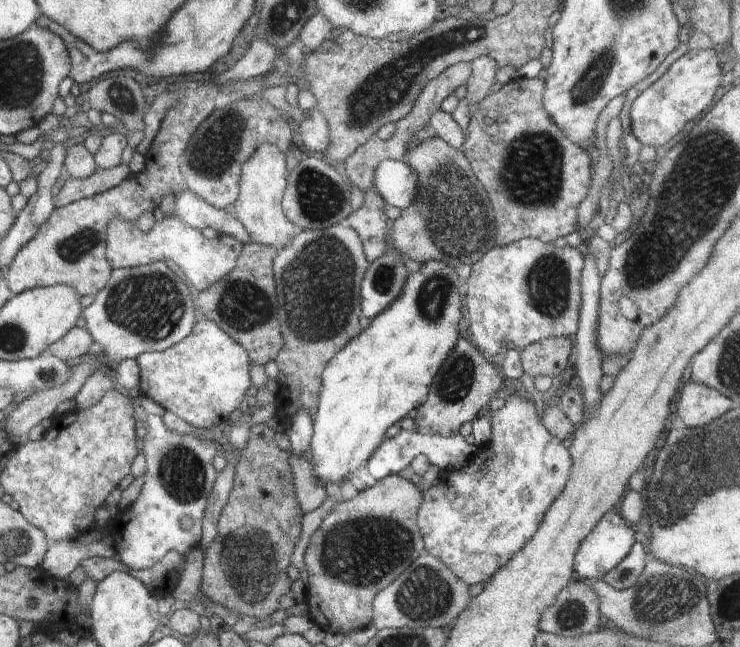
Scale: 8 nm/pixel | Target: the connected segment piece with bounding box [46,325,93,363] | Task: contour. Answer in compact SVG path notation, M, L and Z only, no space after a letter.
M74 325L62 339L52 343L46 350L64 362L75 363L86 356L92 342L93 338L86 328Z

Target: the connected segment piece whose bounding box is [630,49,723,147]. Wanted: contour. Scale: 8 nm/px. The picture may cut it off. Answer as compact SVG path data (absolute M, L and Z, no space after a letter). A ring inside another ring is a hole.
M690 49L631 104L632 133L644 145L655 147L670 142L690 120L708 108L722 76L714 49Z

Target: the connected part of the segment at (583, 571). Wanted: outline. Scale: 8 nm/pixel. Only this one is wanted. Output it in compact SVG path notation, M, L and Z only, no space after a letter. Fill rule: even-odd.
M606 512L599 523L592 529L586 538L580 543L574 559L575 578L580 580L601 578L612 570L625 556L628 556L636 538L632 532L630 523L622 516L614 512Z

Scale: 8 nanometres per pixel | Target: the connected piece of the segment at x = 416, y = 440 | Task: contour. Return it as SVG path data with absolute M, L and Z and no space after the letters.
M401 430L395 437L384 440L368 460L367 472L376 480L388 475L398 475L398 472L411 464L419 454L428 458L431 464L438 466L441 471L453 471L464 468L477 451L476 444L471 445L460 434L443 437L442 435L425 435L418 431Z

